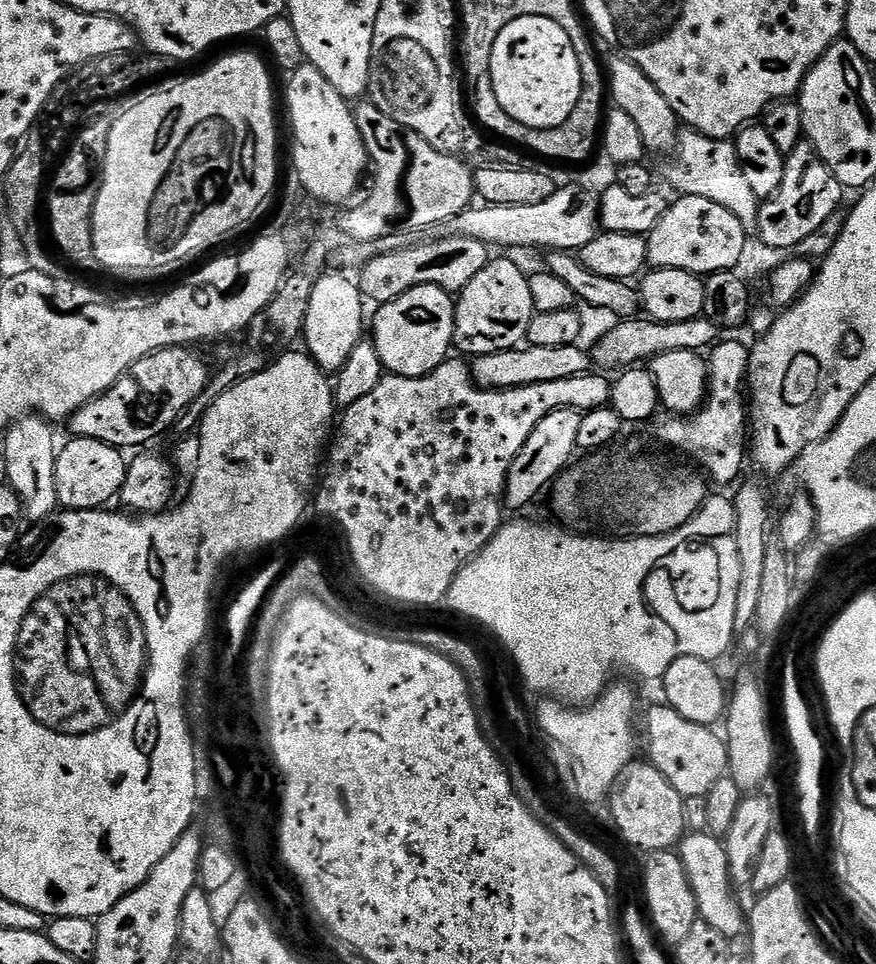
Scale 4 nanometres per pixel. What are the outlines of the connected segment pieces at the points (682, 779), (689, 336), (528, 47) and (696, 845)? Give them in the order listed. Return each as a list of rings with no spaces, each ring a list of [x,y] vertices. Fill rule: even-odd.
[[[661,706],[661,708],[652,708],[648,712],[648,717],[642,720],[642,740],[648,743],[647,759],[655,766],[659,772],[666,774],[666,780],[678,790],[678,794],[685,798],[691,796],[707,797],[708,793],[714,787],[715,783],[726,776],[729,771],[728,767],[728,745],[725,737],[716,733],[715,727],[698,722],[690,722],[682,718],[674,709]]]
[[[624,318],[619,321],[617,328],[612,328],[596,344],[594,348],[594,364],[597,369],[616,368],[623,370],[633,366],[651,362],[658,354],[671,354],[674,350],[690,350],[700,352],[708,350],[717,343],[718,329],[711,320],[701,318],[686,322],[666,322],[659,324],[651,318]]]
[[[541,16],[518,18],[498,34],[487,73],[492,77],[492,89],[498,102],[502,102],[502,110],[510,114],[514,122],[522,122],[522,126],[531,128],[562,126],[562,122],[574,114],[574,106],[578,106],[580,95],[584,93],[582,66],[578,62],[574,42],[570,42],[570,34],[566,34],[558,22]]]
[[[692,832],[680,842],[678,855],[695,892],[699,917],[729,940],[742,936],[747,931],[746,912],[731,891],[731,860],[723,841],[708,832]]]

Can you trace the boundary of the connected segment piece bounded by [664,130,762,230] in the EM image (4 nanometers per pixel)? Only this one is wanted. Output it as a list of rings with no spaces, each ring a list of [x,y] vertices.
[[[684,130],[679,133],[674,149],[676,161],[665,170],[664,176],[685,196],[710,198],[718,206],[726,206],[743,223],[744,227],[755,229],[760,213],[761,200],[754,194],[754,189],[746,182],[742,174],[742,162],[736,153],[732,140],[715,140],[700,132]]]

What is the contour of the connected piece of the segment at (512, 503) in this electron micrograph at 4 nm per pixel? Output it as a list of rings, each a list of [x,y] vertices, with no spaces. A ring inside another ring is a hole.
[[[559,408],[554,410],[534,430],[526,442],[523,451],[516,456],[515,463],[510,468],[508,487],[506,489],[506,504],[509,509],[524,508],[536,500],[536,495],[544,487],[551,485],[568,468],[572,455],[578,452],[578,430],[584,421],[583,415],[574,408]]]

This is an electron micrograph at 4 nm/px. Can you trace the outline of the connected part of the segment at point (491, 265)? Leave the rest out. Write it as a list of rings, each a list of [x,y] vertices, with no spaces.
[[[489,259],[487,266],[478,270],[458,294],[455,351],[475,358],[521,347],[536,313],[534,294],[530,294],[529,273],[524,273],[512,260]]]

